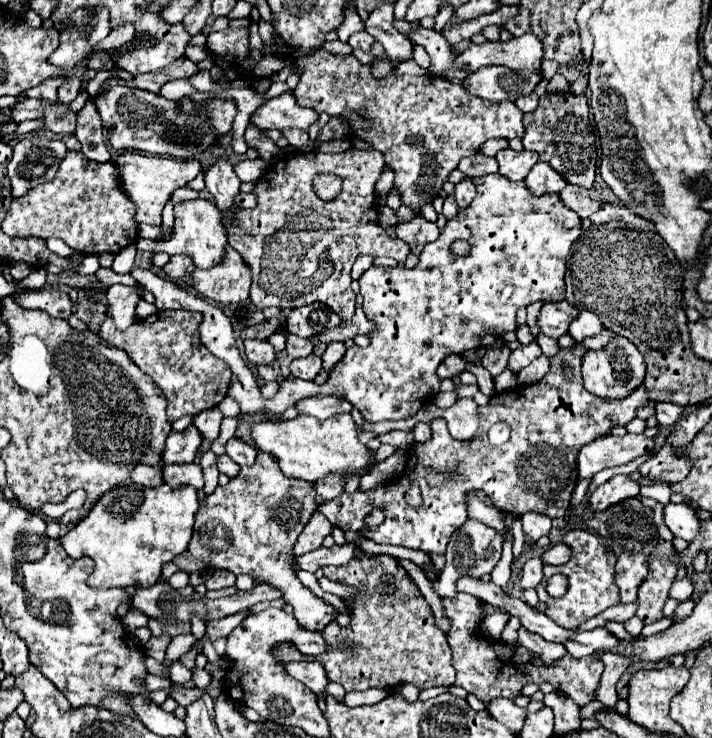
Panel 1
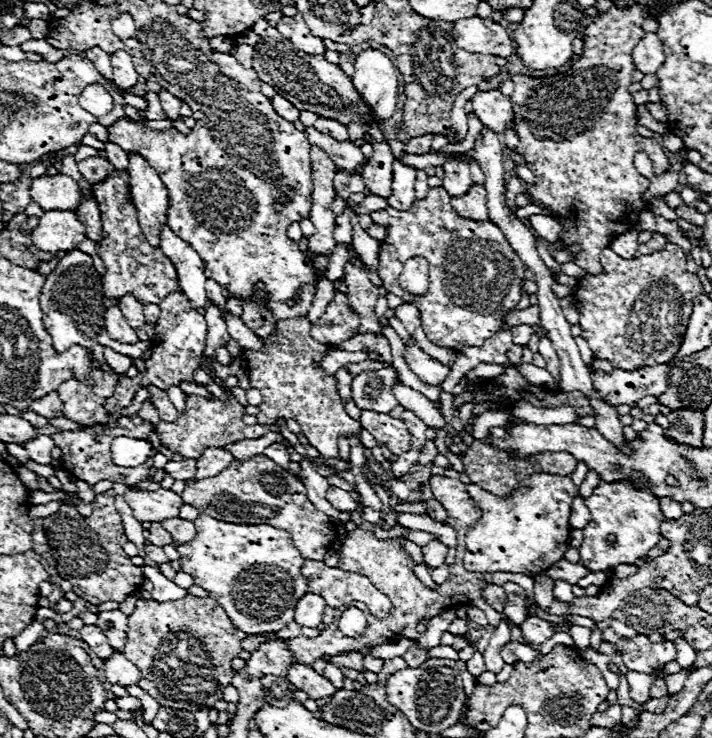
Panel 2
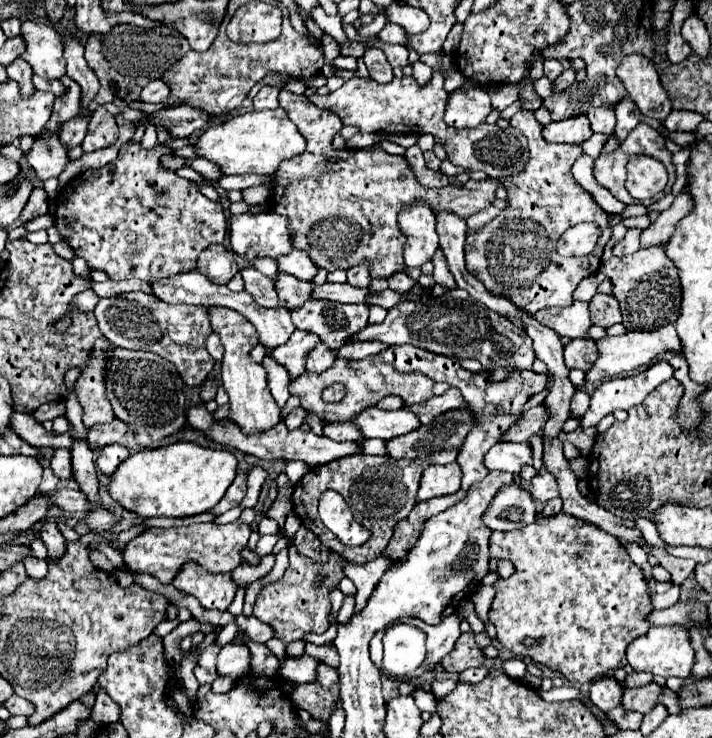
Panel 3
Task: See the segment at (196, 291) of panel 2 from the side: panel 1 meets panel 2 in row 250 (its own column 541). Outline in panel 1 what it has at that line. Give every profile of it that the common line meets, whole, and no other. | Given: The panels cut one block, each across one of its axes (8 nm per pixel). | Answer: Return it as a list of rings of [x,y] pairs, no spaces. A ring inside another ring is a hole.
[[[544,162],[534,164],[530,174],[526,176],[526,188],[534,196],[544,196],[544,194],[560,192],[564,186],[566,186],[566,180],[558,172],[554,172],[548,164],[544,164]]]

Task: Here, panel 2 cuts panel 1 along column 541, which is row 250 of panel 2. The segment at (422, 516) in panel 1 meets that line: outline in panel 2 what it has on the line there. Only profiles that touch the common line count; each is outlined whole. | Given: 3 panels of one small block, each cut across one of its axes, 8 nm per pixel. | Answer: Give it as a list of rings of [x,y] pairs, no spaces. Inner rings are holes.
[[[442,186],[430,188],[424,200],[414,202],[412,208],[406,211],[386,208],[370,213],[370,217],[375,224],[380,224],[388,230],[388,236],[380,245],[378,274],[388,292],[400,296],[406,302],[412,302],[420,310],[422,330],[426,332],[430,342],[452,350],[462,350],[464,346],[482,346],[484,340],[492,338],[500,330],[504,316],[510,310],[514,310],[516,304],[520,302],[520,284],[524,282],[526,272],[524,262],[516,256],[516,252],[512,250],[512,246],[508,244],[508,240],[504,238],[504,234],[496,224],[492,224],[490,220],[472,222],[456,214],[456,210],[450,204],[450,194]],[[414,256],[422,256],[430,262],[430,290],[426,296],[412,296],[398,286],[398,274],[404,262]]]

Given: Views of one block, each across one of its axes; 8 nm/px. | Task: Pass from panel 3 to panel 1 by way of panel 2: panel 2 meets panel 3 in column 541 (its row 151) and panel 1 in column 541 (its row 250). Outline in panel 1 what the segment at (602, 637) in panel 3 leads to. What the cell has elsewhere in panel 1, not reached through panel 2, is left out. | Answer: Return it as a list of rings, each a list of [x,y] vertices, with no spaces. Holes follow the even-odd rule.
[[[570,530],[564,534],[564,544],[568,544],[572,548],[572,558],[564,564],[564,566],[550,566],[550,564],[544,564],[544,580],[538,584],[536,592],[538,592],[538,598],[544,600],[548,604],[548,610],[546,610],[546,616],[550,620],[554,620],[556,624],[560,624],[562,628],[568,628],[568,630],[574,630],[578,628],[582,622],[594,618],[596,614],[604,612],[606,608],[614,606],[620,596],[618,596],[618,588],[616,588],[616,582],[614,582],[614,566],[616,566],[616,556],[612,550],[608,550],[606,546],[600,544],[598,536],[596,534],[590,534],[590,532],[584,532],[584,530]],[[554,574],[566,574],[568,576],[568,592],[554,600],[548,596],[546,592],[546,580]]]

